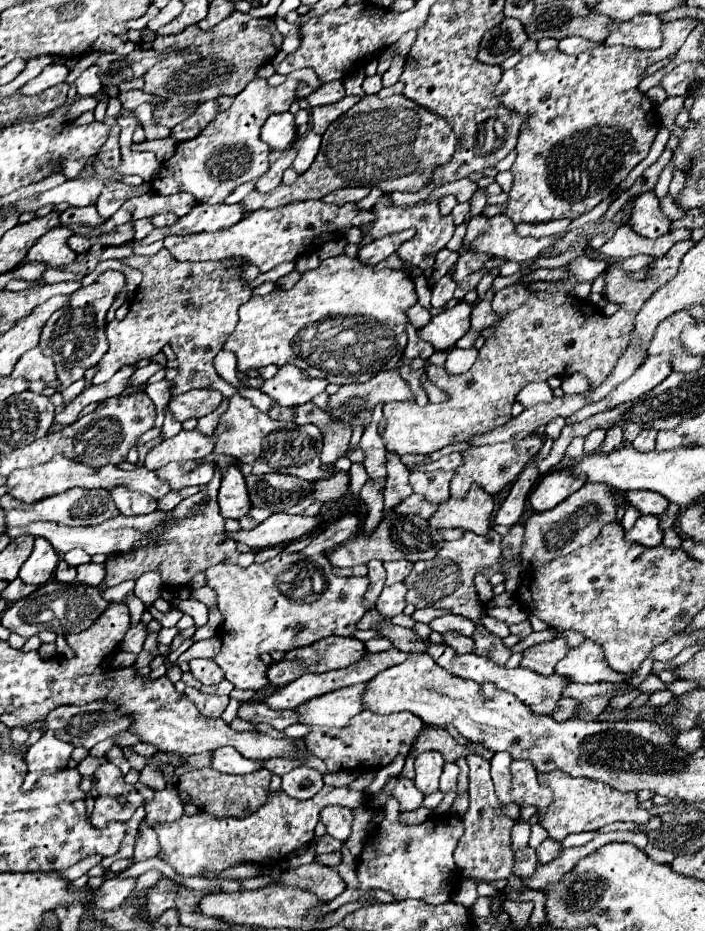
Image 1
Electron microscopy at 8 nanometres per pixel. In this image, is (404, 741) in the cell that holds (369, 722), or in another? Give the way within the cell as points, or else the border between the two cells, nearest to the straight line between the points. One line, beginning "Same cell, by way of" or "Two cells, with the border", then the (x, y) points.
Same cell, by way of (395, 734)

